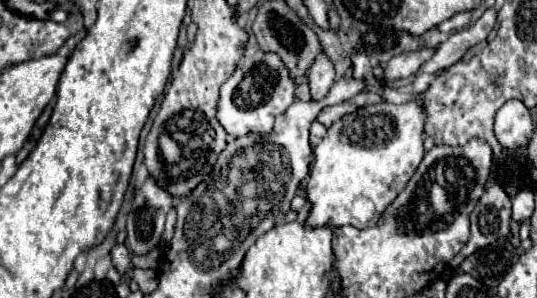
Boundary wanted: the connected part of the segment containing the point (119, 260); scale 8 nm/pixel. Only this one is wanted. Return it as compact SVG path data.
M115 245L111 249L111 259L113 259L113 265L123 273L127 275L129 269L131 269L131 253L125 245Z

